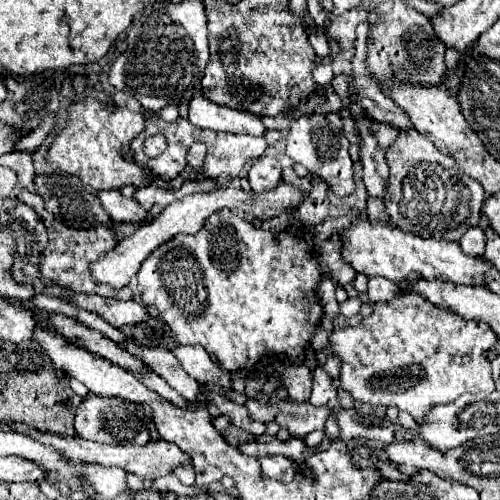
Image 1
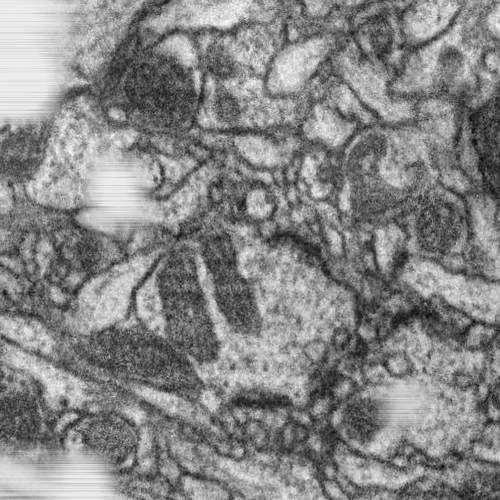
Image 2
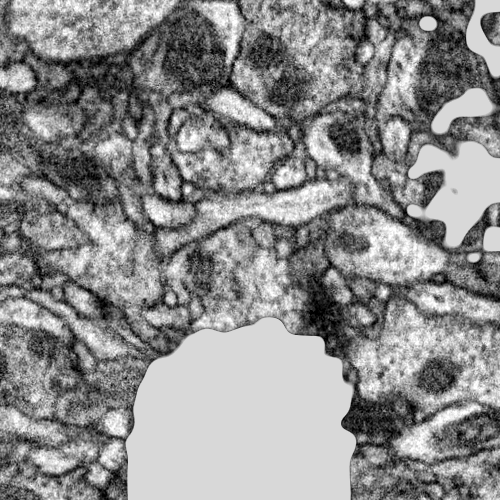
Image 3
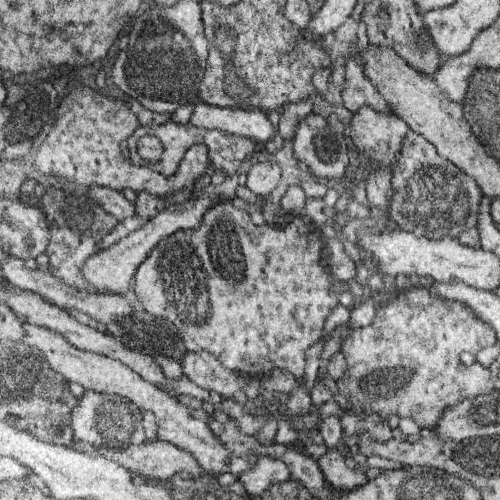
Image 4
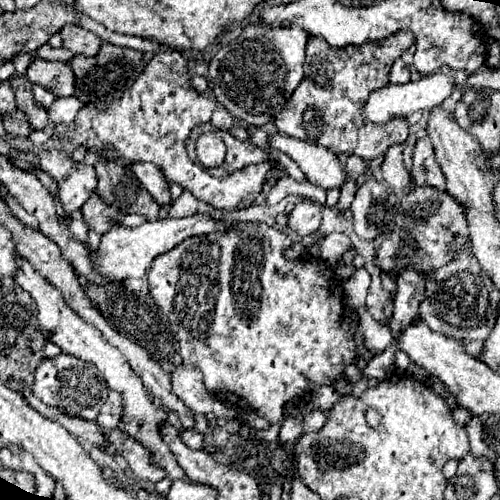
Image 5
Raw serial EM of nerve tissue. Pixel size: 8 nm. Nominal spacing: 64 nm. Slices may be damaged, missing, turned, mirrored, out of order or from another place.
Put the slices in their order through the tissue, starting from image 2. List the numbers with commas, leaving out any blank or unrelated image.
2, 5, 4, 1, 3

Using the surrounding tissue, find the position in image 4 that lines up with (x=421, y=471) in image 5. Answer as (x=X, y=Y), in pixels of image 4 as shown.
(x=461, y=371)

